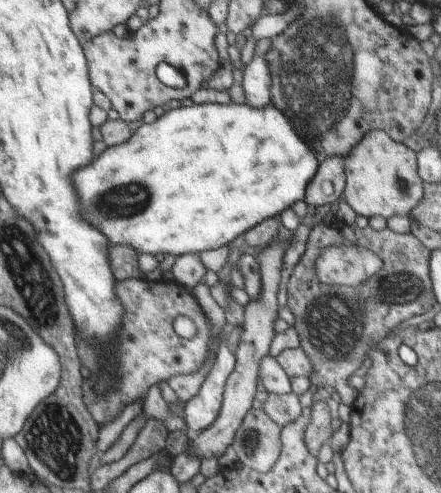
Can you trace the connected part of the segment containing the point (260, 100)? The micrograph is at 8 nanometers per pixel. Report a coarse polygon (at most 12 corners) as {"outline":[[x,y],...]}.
{"outline":[[263,56],[243,67],[244,104],[257,110],[271,103],[271,77]]}

